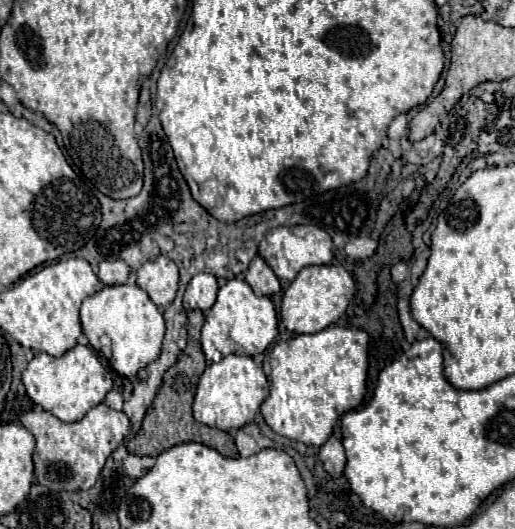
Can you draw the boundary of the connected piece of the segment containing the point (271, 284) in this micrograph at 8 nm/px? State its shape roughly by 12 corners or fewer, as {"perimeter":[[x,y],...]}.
{"perimeter":[[256,256],[246,272],[246,282],[258,296],[280,292],[280,280]]}

